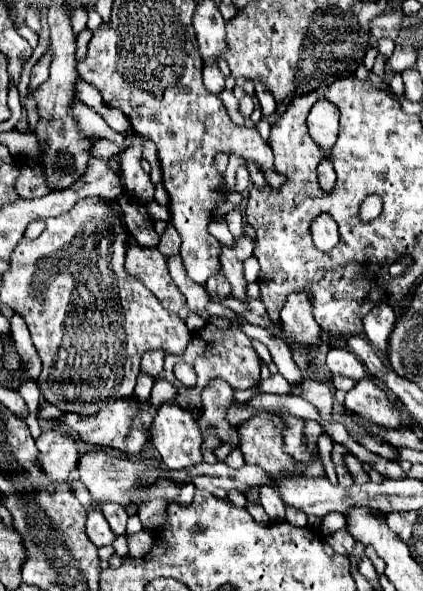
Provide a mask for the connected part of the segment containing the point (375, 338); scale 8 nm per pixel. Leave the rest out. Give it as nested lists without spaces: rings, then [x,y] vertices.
[[[386,303],[378,305],[378,307],[372,309],[372,311],[364,317],[366,337],[368,337],[368,341],[382,353],[384,359],[386,359],[386,355],[388,355],[388,339],[390,339],[394,321],[396,321],[394,309],[392,309],[390,305],[386,305]]]

